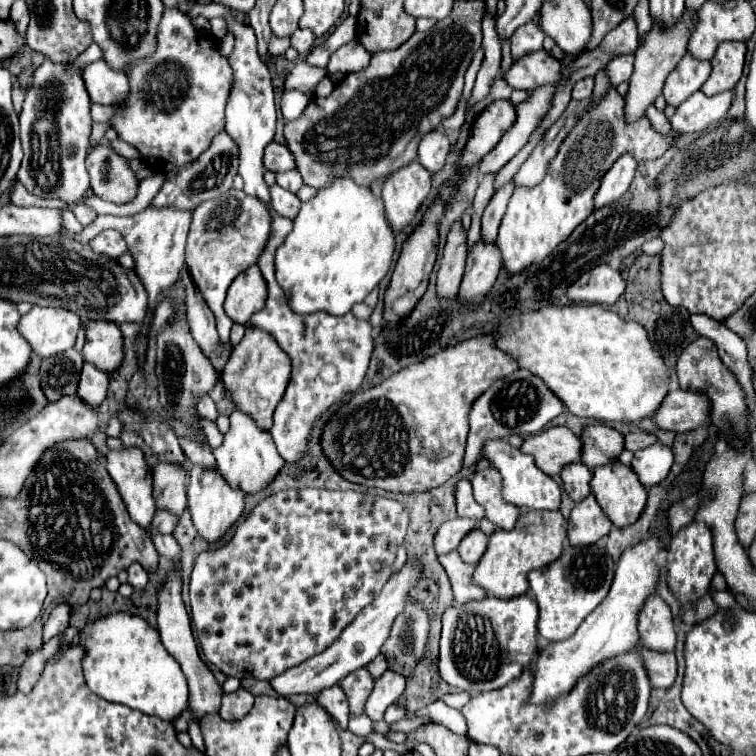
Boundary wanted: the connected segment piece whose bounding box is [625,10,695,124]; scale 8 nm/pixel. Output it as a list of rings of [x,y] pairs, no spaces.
[[[685,10],[685,18],[681,20],[681,26],[677,26],[677,30],[669,30],[669,32],[667,30],[665,32],[651,30],[647,34],[645,42],[637,48],[637,52],[635,52],[635,72],[629,80],[629,90],[625,94],[625,122],[627,124],[633,124],[639,118],[643,118],[647,108],[655,102],[655,98],[661,96],[667,74],[673,72],[677,62],[687,54],[685,38],[689,38],[689,30],[693,28],[693,18],[695,18],[695,12]]]

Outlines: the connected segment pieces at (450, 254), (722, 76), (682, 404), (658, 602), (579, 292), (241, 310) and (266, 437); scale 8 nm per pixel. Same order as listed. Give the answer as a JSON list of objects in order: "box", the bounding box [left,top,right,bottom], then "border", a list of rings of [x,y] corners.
[{"box":[437,222,467,300],"border":[[[455,222],[447,236],[441,268],[437,274],[437,296],[439,298],[453,300],[457,296],[461,278],[463,278],[465,258],[467,258],[467,234],[463,232],[461,222]]]},{"box":[701,42,745,96],"border":[[[721,42],[711,60],[711,76],[701,86],[701,92],[705,92],[707,96],[715,96],[719,92],[731,90],[743,74],[745,50],[745,42]]]},{"box":[653,390,711,432],"border":[[[675,390],[669,392],[657,416],[653,416],[655,424],[663,430],[673,432],[691,432],[709,422],[711,400],[697,390]]]},{"box":[637,596,675,652],"border":[[[651,596],[649,600],[645,600],[637,620],[639,620],[639,636],[645,648],[657,652],[673,652],[675,648],[673,616],[669,618],[669,606],[659,596]]]},{"box":[567,264,625,306],"border":[[[599,264],[569,286],[567,298],[573,304],[611,306],[623,292],[625,292],[625,280],[621,278],[619,270],[613,270],[607,264]]]},{"box":[225,264,267,324],"border":[[[253,264],[241,278],[235,278],[227,290],[225,312],[233,322],[245,324],[257,310],[265,306],[267,282],[261,276],[261,268]]]},{"box":[213,408,285,496],"border":[[[233,408],[229,420],[231,420],[231,430],[225,434],[223,444],[213,450],[217,468],[223,474],[223,478],[229,482],[231,488],[243,492],[245,496],[251,496],[251,494],[265,490],[277,478],[277,474],[283,470],[281,466],[285,466],[285,462],[277,454],[271,434],[257,428],[255,422],[247,414],[241,414],[237,408]]]}]

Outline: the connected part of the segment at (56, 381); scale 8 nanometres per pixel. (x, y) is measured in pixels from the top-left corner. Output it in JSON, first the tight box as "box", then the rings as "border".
{"box":[37,348,83,402],"border":[[[75,348],[49,358],[41,358],[37,378],[49,402],[55,402],[65,394],[77,392],[81,366],[83,366],[83,356]]]}

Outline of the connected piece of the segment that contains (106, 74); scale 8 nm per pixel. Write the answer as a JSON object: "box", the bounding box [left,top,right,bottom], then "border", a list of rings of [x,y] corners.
{"box":[83,60,129,106],"border":[[[97,60],[83,70],[85,88],[91,102],[119,106],[129,94],[129,80],[125,74],[117,74],[105,66],[105,60]]]}

